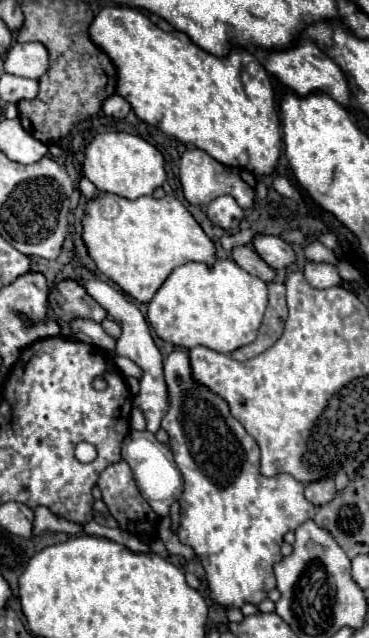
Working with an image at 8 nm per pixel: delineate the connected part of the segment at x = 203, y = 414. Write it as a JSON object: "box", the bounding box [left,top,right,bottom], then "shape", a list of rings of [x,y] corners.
{"box":[162,350,316,608],"shape":[[[174,350],[164,358],[164,382],[168,388],[168,412],[162,418],[162,428],[170,436],[174,462],[184,476],[184,492],[180,504],[178,538],[194,548],[206,570],[210,594],[220,606],[240,608],[244,602],[258,604],[276,586],[272,566],[282,560],[282,536],[298,528],[300,522],[316,514],[316,506],[304,498],[304,484],[290,474],[266,478],[260,474],[260,448],[244,426],[230,414],[228,402],[192,378],[190,356],[186,350]]]}

